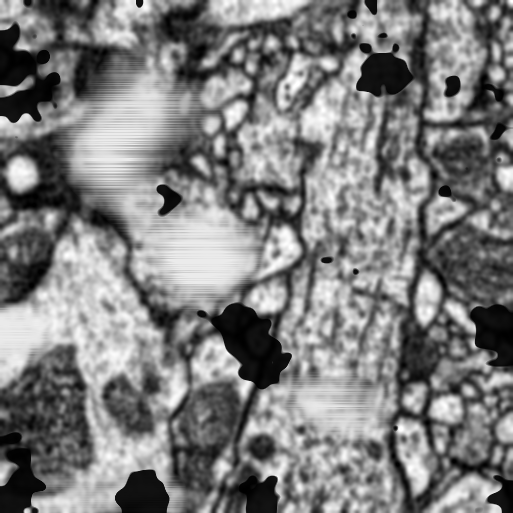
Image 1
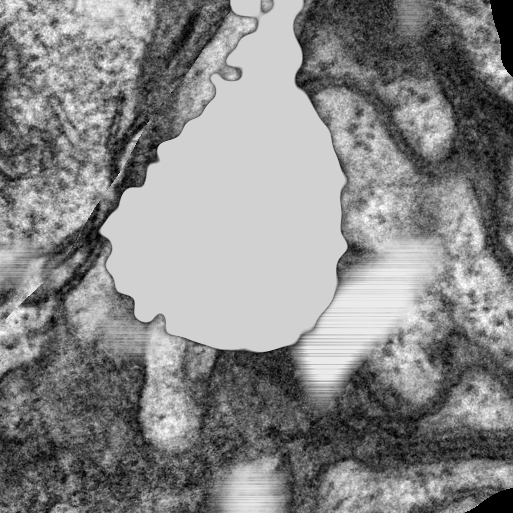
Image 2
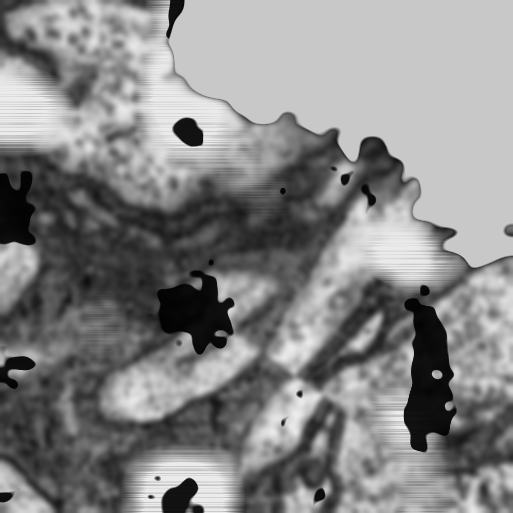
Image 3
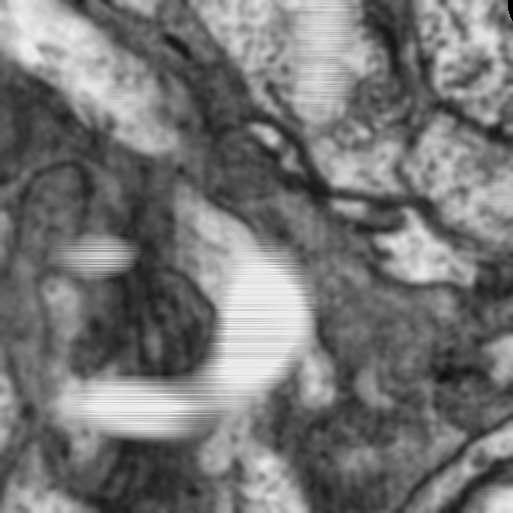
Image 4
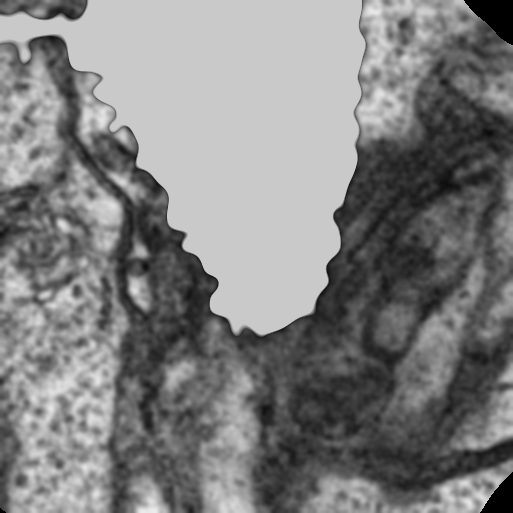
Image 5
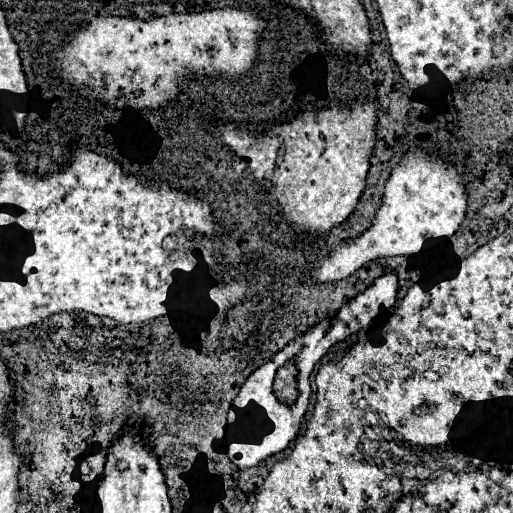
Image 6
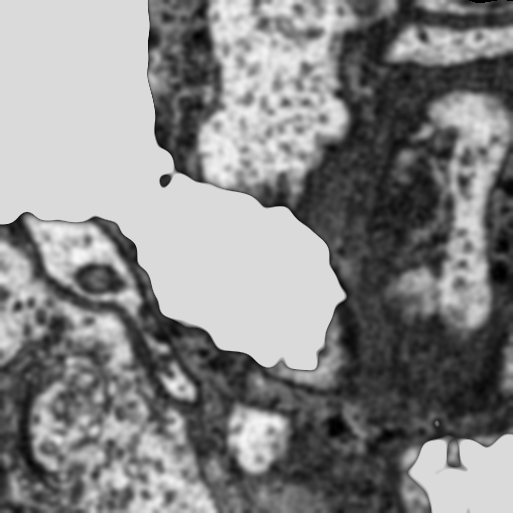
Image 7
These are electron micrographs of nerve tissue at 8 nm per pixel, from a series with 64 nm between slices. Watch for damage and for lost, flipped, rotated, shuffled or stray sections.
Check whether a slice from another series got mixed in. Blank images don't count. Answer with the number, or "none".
1

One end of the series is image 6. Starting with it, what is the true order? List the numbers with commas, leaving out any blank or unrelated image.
6, 7, 5, 4, 2, 3

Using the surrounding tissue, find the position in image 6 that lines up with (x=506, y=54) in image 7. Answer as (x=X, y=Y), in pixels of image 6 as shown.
(x=0, y=30)

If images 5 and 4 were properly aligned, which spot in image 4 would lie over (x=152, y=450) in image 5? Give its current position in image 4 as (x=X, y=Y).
(x=148, y=21)

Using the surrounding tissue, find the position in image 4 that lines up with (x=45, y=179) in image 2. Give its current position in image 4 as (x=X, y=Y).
(x=370, y=134)

